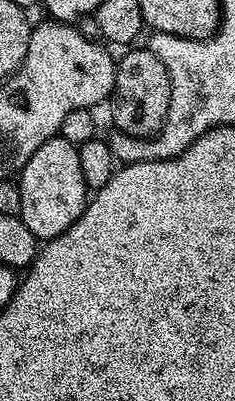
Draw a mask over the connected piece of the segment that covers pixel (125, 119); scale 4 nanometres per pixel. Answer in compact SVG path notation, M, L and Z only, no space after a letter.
M130 48L125 51L126 54L123 58L119 57L116 62L116 69L114 71L114 92L112 95L112 103L114 102L114 127L113 129L119 134L127 134L133 138L152 138L159 130L162 129L162 125L166 122L168 116L168 104L170 103L170 81L168 80L168 68L164 68L164 64L160 64L160 60L157 58L149 48L142 48L142 50L134 50L138 48Z

